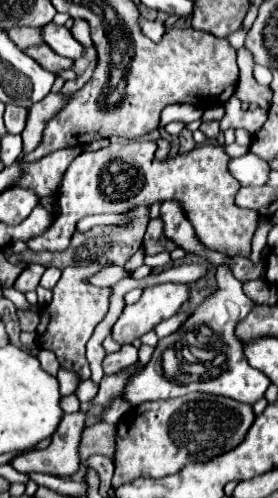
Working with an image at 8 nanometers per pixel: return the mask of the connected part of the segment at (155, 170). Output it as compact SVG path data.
M132 140L112 142L96 152L82 152L68 166L58 190L60 216L54 220L54 228L28 242L30 250L62 251L68 248L75 232L76 222L86 214L122 214L136 206L150 206L158 200L180 200L188 220L192 222L198 238L216 252L250 254L250 240L256 232L258 216L248 208L236 206L236 192L240 182L230 176L226 164L228 156L220 146L196 148L188 154L178 154L166 162L154 158L154 142Z

